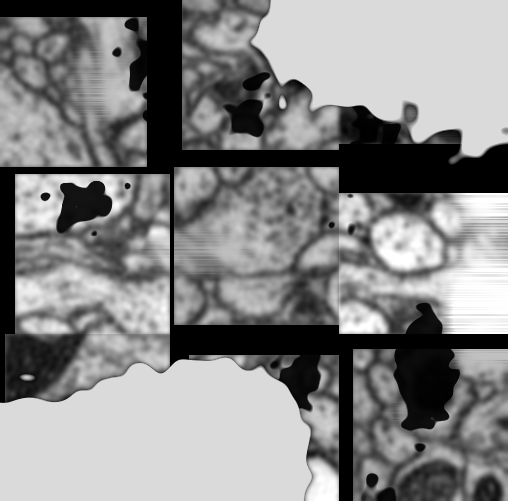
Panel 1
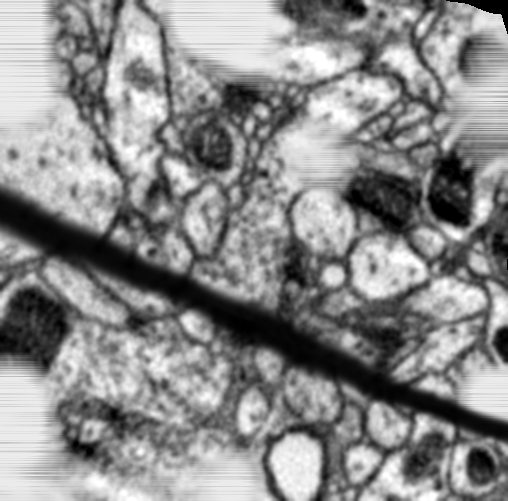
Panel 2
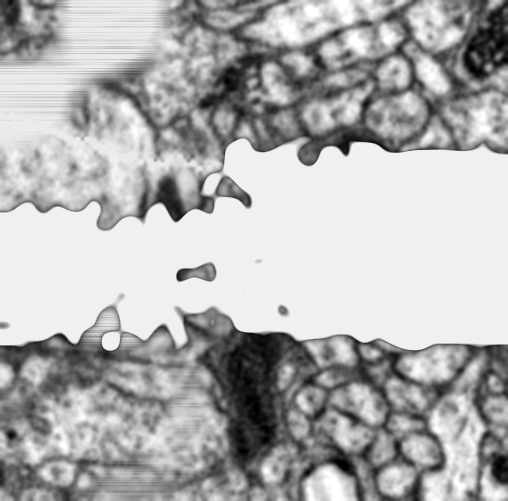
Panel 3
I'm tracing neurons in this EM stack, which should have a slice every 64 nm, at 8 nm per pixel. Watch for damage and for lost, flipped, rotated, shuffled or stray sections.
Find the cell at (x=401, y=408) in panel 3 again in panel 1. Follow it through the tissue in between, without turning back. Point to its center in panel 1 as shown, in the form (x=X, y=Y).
(x=386, y=385)

